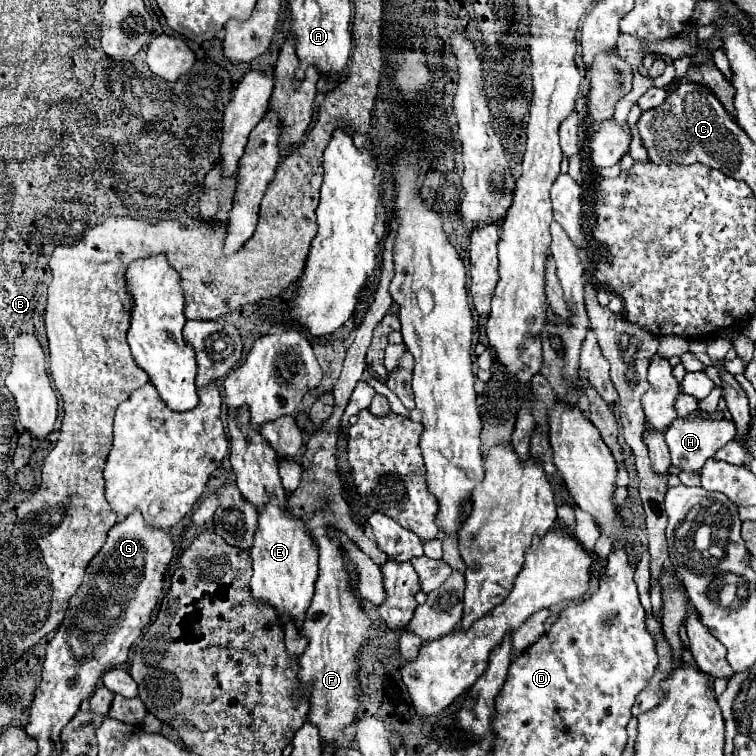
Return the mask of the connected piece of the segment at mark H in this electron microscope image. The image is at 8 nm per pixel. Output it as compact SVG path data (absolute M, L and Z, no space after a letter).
M679 418L671 420L669 428L665 430L665 442L669 446L671 462L679 470L701 470L705 460L711 458L719 448L735 438L735 424L729 420L699 420L699 418Z

